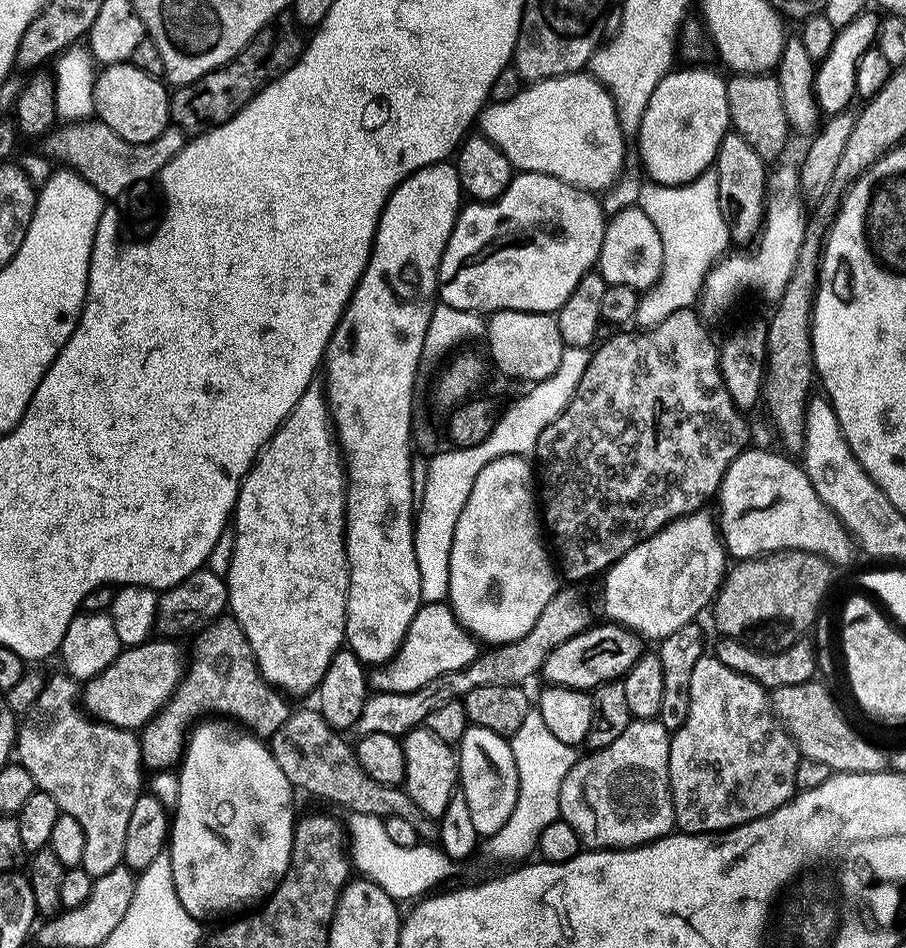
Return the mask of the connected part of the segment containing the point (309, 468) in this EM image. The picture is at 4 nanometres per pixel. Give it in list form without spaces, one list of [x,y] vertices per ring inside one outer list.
[[[317,382],[309,386],[306,394],[302,394],[302,402],[294,406],[290,418],[274,434],[274,438],[260,452],[252,469],[248,471],[248,477],[244,479],[244,485],[240,491],[240,497],[236,503],[234,513],[234,533],[236,548],[233,550],[233,560],[229,566],[228,602],[230,612],[234,619],[242,626],[246,638],[256,655],[256,661],[260,672],[268,679],[269,684],[289,697],[308,696],[319,689],[321,682],[326,678],[326,672],[330,670],[330,664],[345,647],[348,631],[348,473],[344,454],[336,438],[336,429],[332,422],[332,411],[328,409],[328,398],[323,383]]]

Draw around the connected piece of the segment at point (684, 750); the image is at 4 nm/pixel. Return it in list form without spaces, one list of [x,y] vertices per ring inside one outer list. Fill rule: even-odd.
[[[706,654],[702,658],[702,662],[698,662],[698,666],[694,670],[694,678],[690,682],[690,718],[686,718],[686,726],[682,726],[682,730],[674,733],[672,745],[670,746],[668,773],[670,774],[670,786],[675,792],[672,801],[674,802],[677,829],[685,836],[711,836],[713,833],[731,832],[733,828],[746,826],[749,817],[747,815],[743,816],[744,808],[756,808],[754,816],[757,820],[774,814],[779,808],[789,804],[793,796],[797,795],[798,789],[795,784],[795,776],[798,774],[801,759],[800,749],[796,747],[796,743],[792,741],[791,736],[789,736],[783,724],[780,723],[773,709],[769,689],[763,688],[761,684],[746,678],[742,674],[734,674],[734,670],[722,666],[722,662],[718,662],[715,655]],[[724,815],[733,815],[732,822],[720,820],[720,816]]]

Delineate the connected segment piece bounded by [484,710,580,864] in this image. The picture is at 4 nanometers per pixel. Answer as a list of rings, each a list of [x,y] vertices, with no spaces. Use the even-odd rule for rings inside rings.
[[[538,710],[530,712],[520,730],[511,737],[510,743],[516,766],[518,804],[506,826],[487,839],[484,850],[498,862],[518,864],[535,853],[543,830],[560,819],[562,782],[580,756],[571,745],[555,738]]]

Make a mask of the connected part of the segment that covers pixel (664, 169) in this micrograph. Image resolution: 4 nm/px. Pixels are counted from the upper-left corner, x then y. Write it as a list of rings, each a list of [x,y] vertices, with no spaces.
[[[686,68],[682,72],[669,72],[666,78],[662,78],[658,90],[654,90],[654,98],[650,98],[650,106],[646,106],[646,114],[642,118],[642,126],[638,133],[640,160],[648,171],[647,179],[666,189],[694,183],[721,159],[720,147],[723,146],[728,132],[730,136],[731,128],[728,80],[725,77],[720,77],[708,68]]]

